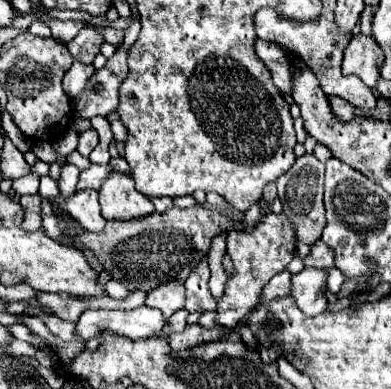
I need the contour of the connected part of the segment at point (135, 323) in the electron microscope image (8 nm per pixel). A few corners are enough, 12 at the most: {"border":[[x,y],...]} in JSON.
{"border":[[154,307],[88,309],[76,333],[88,341],[100,331],[128,339],[156,337],[166,327]]}

